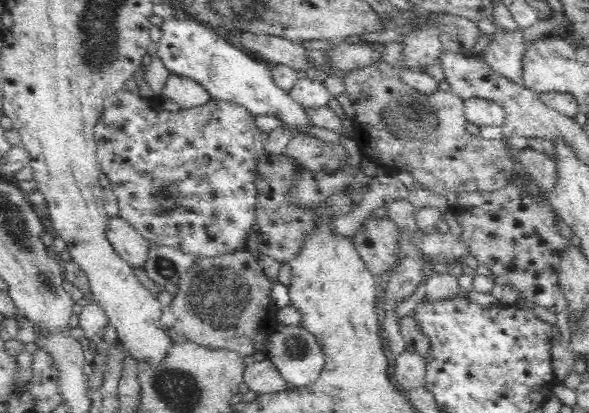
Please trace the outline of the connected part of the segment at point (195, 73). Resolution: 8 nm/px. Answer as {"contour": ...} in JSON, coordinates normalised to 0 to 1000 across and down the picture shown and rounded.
{"contour":[[[321,39],[278,48],[272,68],[267,131],[289,179],[328,191],[355,220],[360,240],[402,249],[430,283],[465,278],[499,322],[516,324],[533,334],[533,344],[543,344],[543,337],[528,327],[528,308],[535,303],[525,271],[491,223],[465,201],[457,153],[424,138],[353,63]]]}

